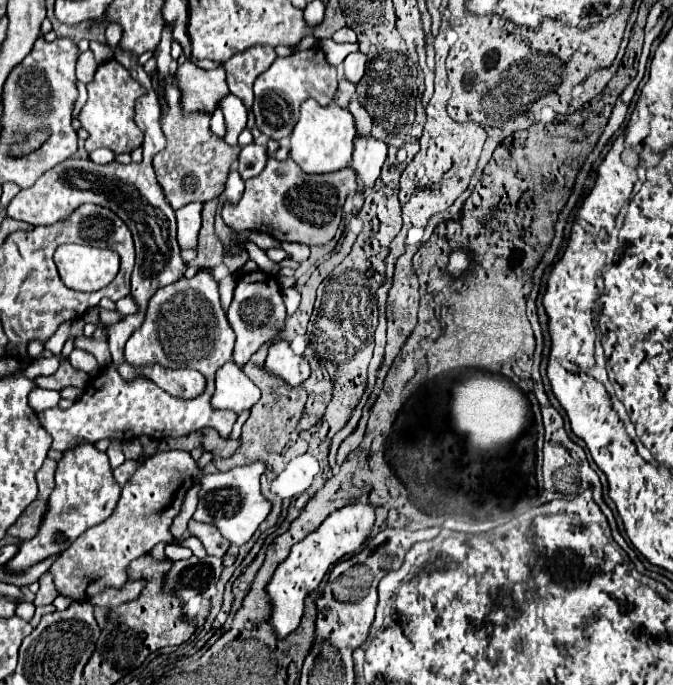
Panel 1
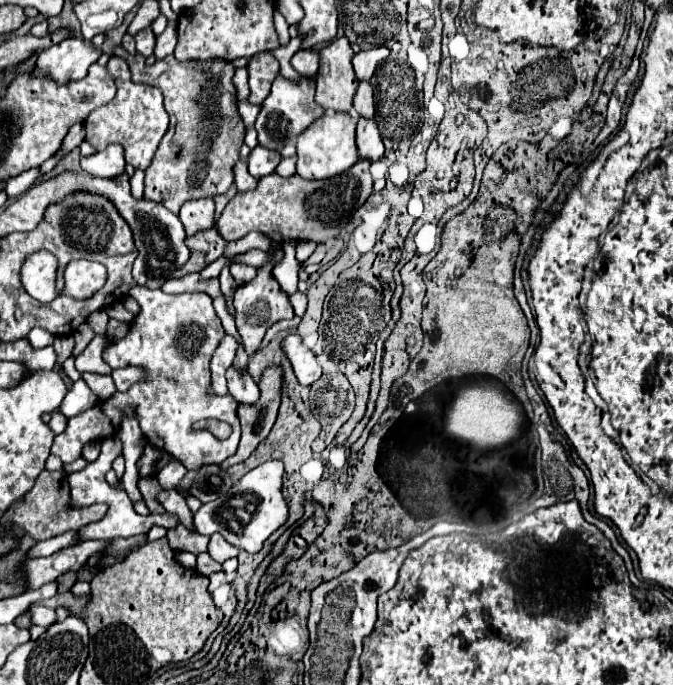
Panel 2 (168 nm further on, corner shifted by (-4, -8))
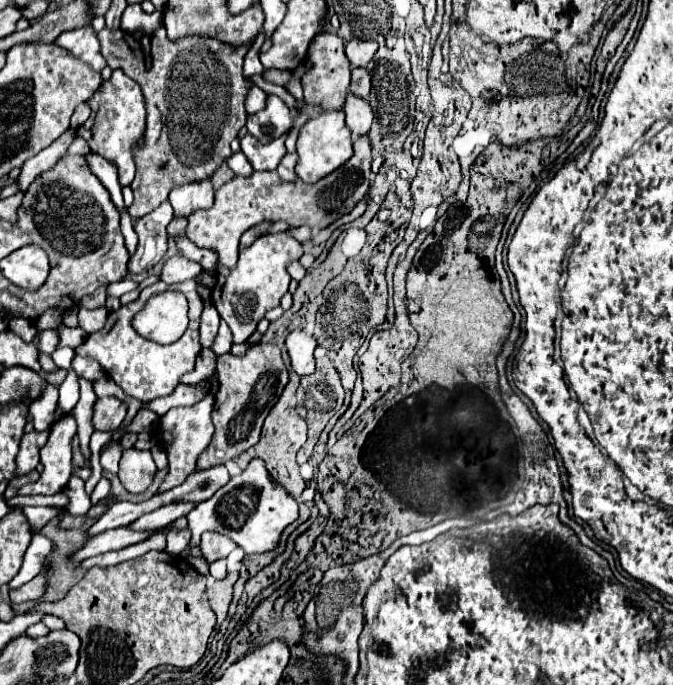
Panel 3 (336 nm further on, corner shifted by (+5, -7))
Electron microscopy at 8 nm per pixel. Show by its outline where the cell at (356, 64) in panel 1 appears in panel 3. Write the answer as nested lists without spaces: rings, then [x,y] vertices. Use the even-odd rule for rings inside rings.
[[[351,39],[351,41],[347,43],[347,59],[349,59],[349,63],[351,63],[351,69],[365,67],[375,53],[377,53],[377,43],[375,43],[375,41]]]

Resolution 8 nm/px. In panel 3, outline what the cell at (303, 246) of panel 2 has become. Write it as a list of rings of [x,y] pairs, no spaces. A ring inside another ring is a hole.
[[[287,233],[263,235],[249,249],[239,251],[239,263],[235,269],[227,269],[223,265],[217,267],[217,287],[213,287],[211,299],[219,315],[227,321],[233,333],[233,343],[243,343],[245,337],[251,337],[265,313],[279,307],[279,301],[287,293],[291,281],[287,265],[297,261],[303,253],[303,243],[295,241]]]

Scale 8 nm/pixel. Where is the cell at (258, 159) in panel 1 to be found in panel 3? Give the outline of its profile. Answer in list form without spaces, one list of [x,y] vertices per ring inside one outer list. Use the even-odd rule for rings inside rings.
[[[245,135],[241,139],[241,151],[245,153],[245,157],[249,159],[249,163],[255,171],[277,169],[281,157],[285,155],[285,145],[283,143],[285,143],[285,135],[267,143],[267,145],[261,145],[255,137]]]

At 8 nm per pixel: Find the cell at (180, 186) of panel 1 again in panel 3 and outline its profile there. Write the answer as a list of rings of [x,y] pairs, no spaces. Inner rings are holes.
[[[107,27],[99,33],[101,41],[101,53],[111,69],[123,69],[127,77],[135,79],[147,101],[155,101],[155,105],[161,111],[163,119],[163,131],[161,137],[155,143],[145,143],[137,151],[137,175],[131,183],[133,187],[133,205],[129,207],[129,213],[133,219],[143,217],[145,213],[151,213],[155,207],[167,201],[173,187],[197,183],[213,177],[213,173],[221,167],[221,163],[231,155],[229,143],[237,137],[241,127],[245,125],[247,111],[243,107],[245,95],[249,87],[243,81],[243,57],[249,47],[243,49],[229,49],[229,45],[221,45],[219,41],[213,41],[209,37],[185,37],[185,41],[169,41],[165,35],[165,29],[157,29],[151,37],[153,41],[153,61],[147,71],[145,69],[145,56],[140,41],[133,39],[133,35],[125,31],[109,31]]]

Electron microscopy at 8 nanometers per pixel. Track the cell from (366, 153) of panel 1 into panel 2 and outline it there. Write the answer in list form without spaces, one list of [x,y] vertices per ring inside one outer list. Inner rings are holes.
[[[360,118],[358,128],[356,128],[356,144],[360,158],[370,158],[370,160],[380,160],[384,154],[384,144],[380,138],[380,130],[374,120]]]

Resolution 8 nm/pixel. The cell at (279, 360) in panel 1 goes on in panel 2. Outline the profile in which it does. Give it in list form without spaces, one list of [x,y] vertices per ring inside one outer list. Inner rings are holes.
[[[290,334],[284,342],[282,342],[282,348],[286,352],[286,356],[290,358],[292,362],[292,368],[298,376],[298,382],[302,386],[310,386],[312,382],[316,382],[322,374],[322,368],[320,364],[316,362],[316,356],[310,348],[306,348],[300,340],[300,336],[296,334]]]

